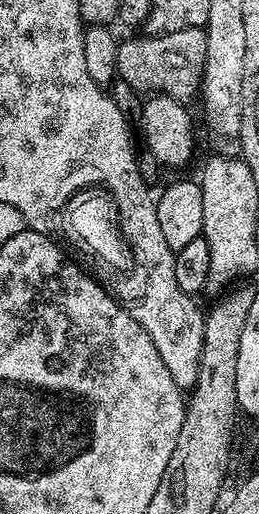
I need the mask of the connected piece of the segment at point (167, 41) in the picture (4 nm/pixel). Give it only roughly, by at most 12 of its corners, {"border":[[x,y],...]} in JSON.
{"border":[[204,28],[118,43],[116,75],[139,94],[189,102]]}

